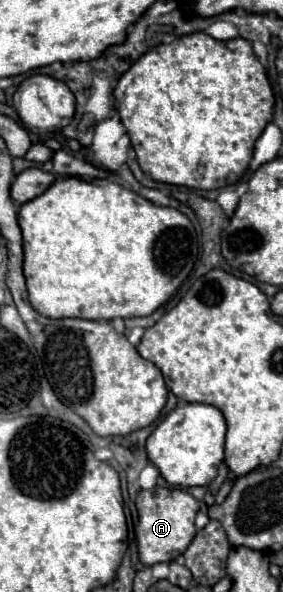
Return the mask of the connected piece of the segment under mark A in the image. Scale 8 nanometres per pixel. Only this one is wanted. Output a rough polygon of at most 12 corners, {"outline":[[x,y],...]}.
{"outline":[[155,487],[137,497],[143,565],[175,561],[195,537],[197,499]]}

